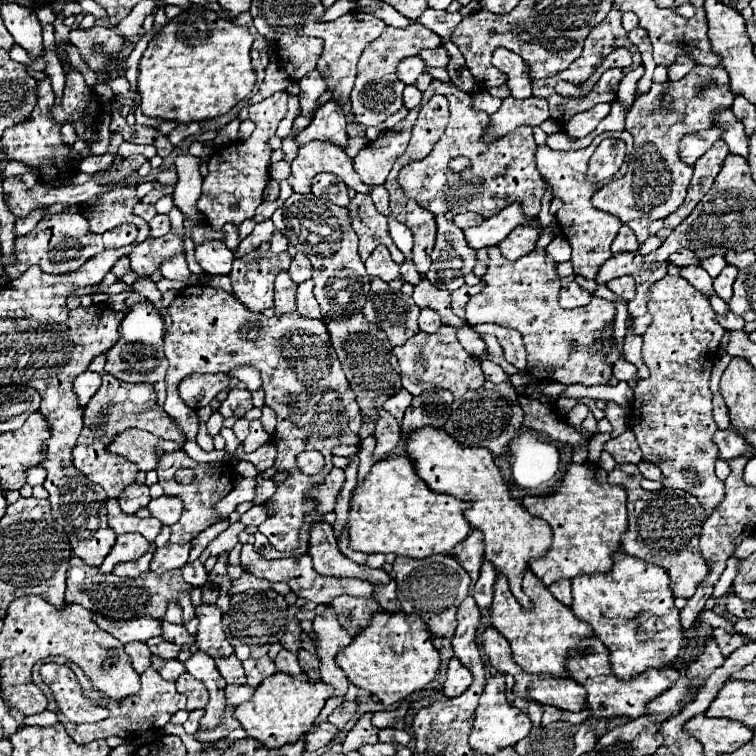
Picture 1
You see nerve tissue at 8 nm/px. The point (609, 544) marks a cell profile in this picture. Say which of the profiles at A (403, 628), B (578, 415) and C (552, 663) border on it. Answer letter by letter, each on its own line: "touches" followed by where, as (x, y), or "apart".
A: apart
B: apart
C: touches (537, 577)

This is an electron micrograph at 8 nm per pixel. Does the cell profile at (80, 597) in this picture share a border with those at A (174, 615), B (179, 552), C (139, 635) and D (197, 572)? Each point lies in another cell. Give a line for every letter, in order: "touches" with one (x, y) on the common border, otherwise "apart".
A: touches (167, 606)
B: touches (165, 571)
C: touches (127, 619)
D: touches (184, 579)

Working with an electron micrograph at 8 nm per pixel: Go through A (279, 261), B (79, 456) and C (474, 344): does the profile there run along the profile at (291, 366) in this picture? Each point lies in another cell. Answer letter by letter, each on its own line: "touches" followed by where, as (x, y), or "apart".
A: touches (244, 305)
B: touches (174, 423)
C: apart

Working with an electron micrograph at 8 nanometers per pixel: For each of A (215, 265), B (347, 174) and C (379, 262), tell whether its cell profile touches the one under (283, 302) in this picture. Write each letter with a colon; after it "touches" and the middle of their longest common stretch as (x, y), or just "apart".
A: apart
B: apart
C: apart

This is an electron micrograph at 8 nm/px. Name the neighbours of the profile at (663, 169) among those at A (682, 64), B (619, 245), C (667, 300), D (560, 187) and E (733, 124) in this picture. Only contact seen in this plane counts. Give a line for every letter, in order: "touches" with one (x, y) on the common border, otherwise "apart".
A: touches (682, 77)
B: touches (632, 231)
C: apart
D: touches (602, 210)
E: touches (717, 111)

